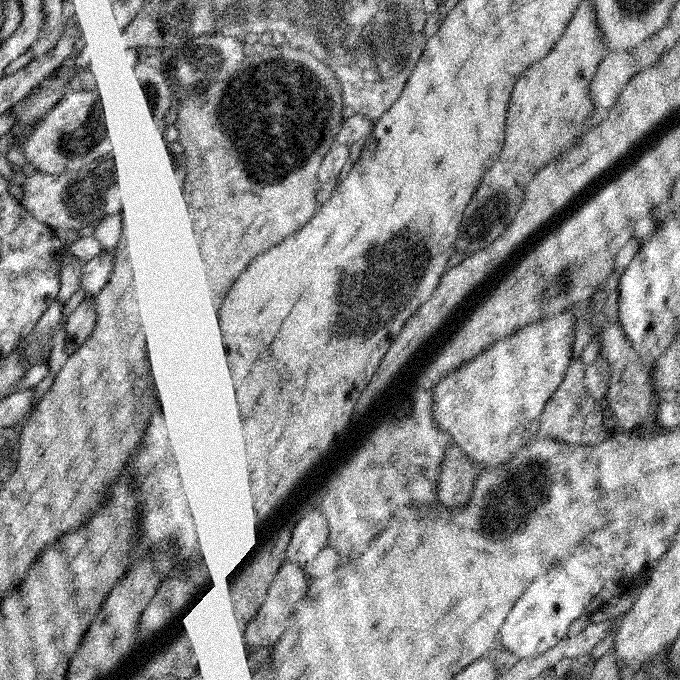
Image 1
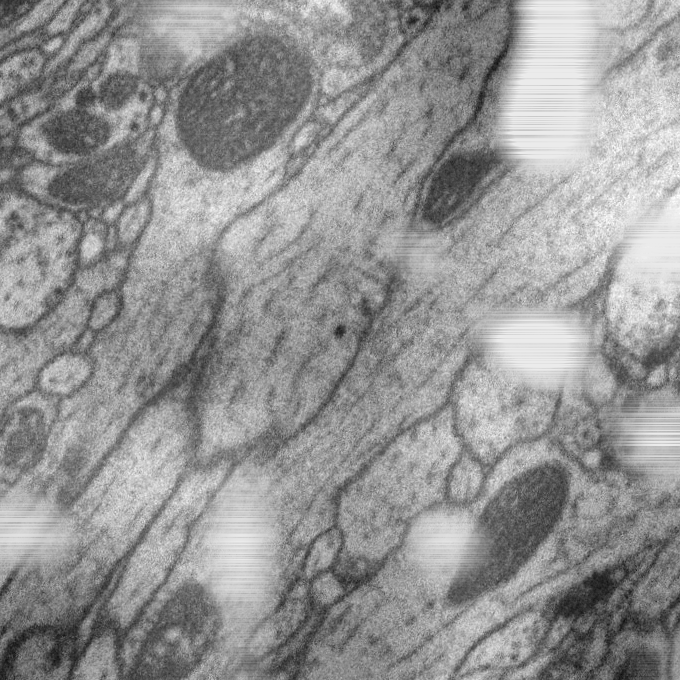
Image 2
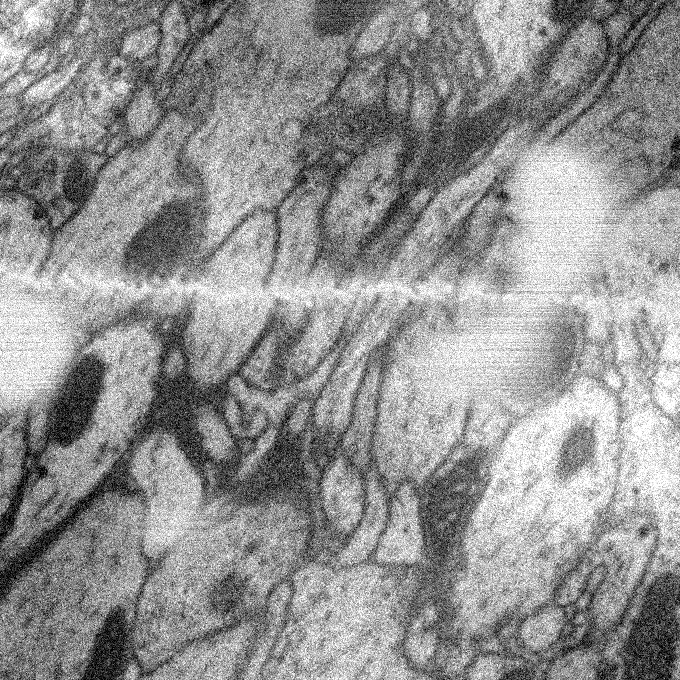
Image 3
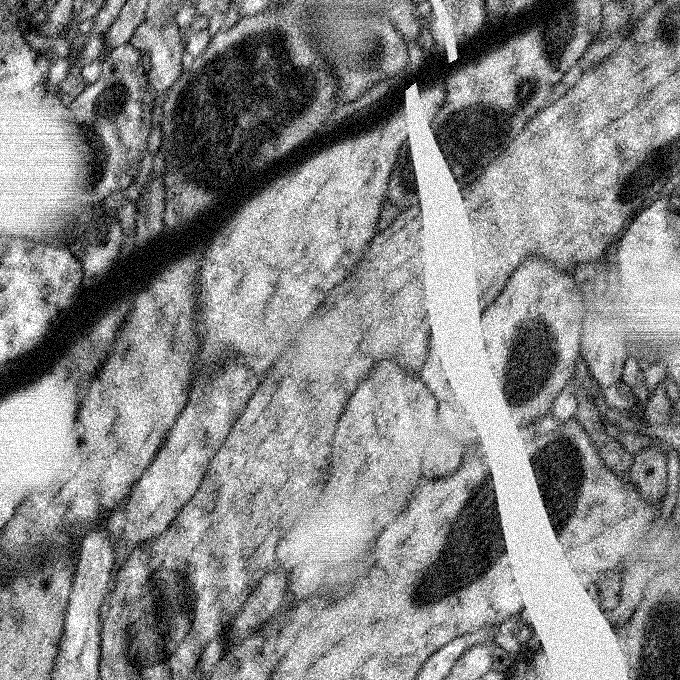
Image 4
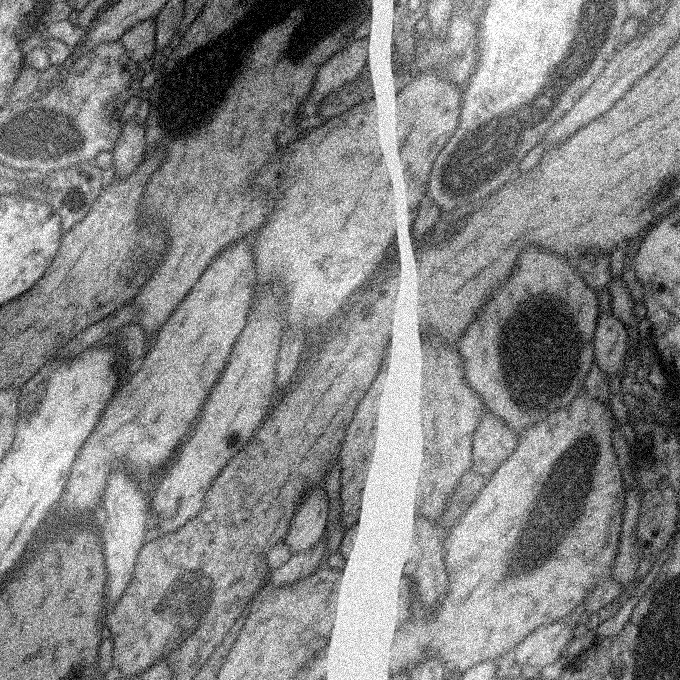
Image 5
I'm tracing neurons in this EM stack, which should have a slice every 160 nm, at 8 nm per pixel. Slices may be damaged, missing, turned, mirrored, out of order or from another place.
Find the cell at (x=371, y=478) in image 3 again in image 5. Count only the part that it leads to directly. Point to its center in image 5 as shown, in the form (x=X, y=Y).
(x=301, y=565)

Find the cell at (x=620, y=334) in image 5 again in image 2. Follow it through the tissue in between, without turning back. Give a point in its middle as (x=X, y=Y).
(x=601, y=377)

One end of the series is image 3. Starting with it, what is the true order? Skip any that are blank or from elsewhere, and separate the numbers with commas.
3, 5, 4, 2, 1

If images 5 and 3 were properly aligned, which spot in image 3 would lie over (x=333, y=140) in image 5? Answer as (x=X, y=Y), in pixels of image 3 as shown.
(x=335, y=139)

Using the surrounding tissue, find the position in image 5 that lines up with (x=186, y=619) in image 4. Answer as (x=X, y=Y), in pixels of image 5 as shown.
(x=196, y=620)

